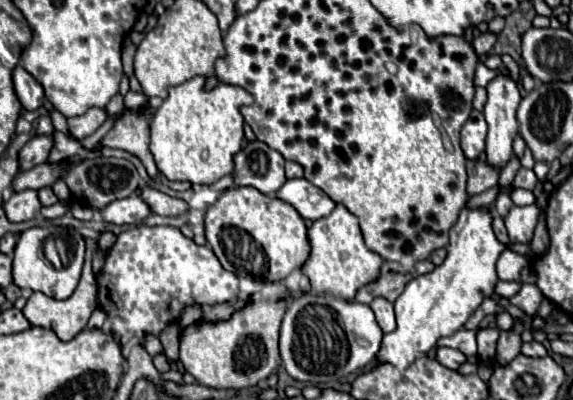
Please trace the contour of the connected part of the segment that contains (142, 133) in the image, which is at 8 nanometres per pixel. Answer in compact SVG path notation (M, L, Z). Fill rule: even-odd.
M148 108L146 112L136 112L136 114L122 114L122 118L114 124L114 128L102 138L102 144L108 148L122 148L132 152L134 156L140 158L140 162L146 166L148 176L158 180L158 170L154 164L154 158L148 150L148 120L154 114L154 108Z

